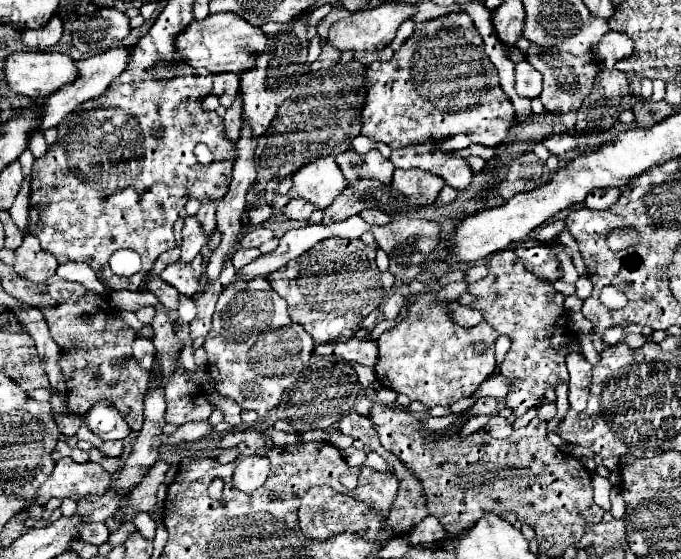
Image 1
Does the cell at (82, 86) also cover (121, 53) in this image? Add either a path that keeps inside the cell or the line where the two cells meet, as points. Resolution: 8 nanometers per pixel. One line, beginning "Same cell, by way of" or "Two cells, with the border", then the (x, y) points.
Same cell, by way of (104, 76)

